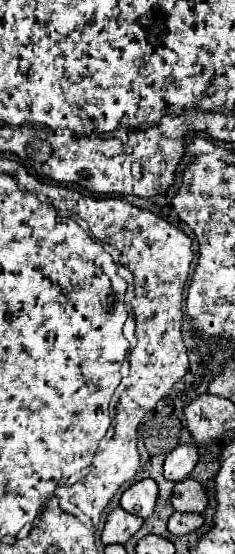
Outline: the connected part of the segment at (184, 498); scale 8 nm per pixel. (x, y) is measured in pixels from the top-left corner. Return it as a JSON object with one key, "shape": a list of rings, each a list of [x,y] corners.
{"shape":[[[185,478],[185,480],[175,484],[171,504],[177,512],[203,514],[205,508],[207,508],[207,492],[197,480]]]}

